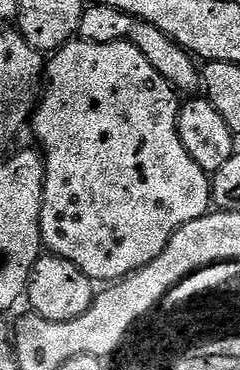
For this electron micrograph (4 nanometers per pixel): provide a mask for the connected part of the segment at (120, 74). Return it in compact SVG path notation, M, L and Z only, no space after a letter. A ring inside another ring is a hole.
M78 38L69 44L63 45L46 61L45 79L41 84L41 95L35 105L35 111L29 121L29 128L35 131L39 139L38 147L43 154L43 165L45 166L45 182L43 183L43 201L41 202L41 234L46 251L53 256L60 256L73 266L81 269L89 279L102 282L118 282L126 280L137 270L149 266L169 246L169 238L185 222L193 222L197 218L206 216L212 211L213 201L211 199L212 177L193 158L189 158L189 150L179 137L177 122L179 121L179 105L181 103L180 93L172 88L165 77L157 74L153 66L149 66L149 58L137 50L130 40L118 40L108 44L94 44L88 40Z

